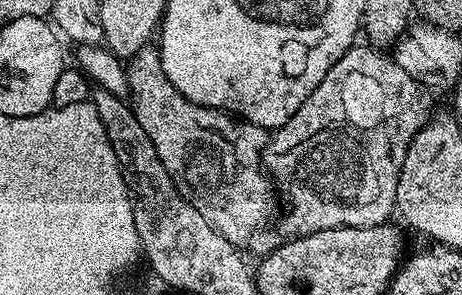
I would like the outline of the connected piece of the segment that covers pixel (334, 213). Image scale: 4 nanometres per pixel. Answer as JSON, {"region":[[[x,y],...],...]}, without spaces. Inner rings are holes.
{"region":[[[366,47],[370,48],[348,49],[336,66],[324,74],[324,82],[308,94],[294,117],[267,139],[264,168],[273,183],[290,195],[291,233],[304,236],[333,227],[376,226],[395,215],[399,172],[412,138],[433,115],[433,93],[389,55],[384,56],[375,47]]]}

